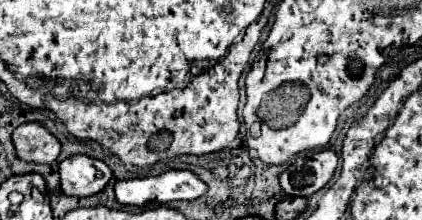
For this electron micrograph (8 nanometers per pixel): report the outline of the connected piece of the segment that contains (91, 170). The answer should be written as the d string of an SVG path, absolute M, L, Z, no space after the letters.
M72 155L60 163L60 189L64 195L96 195L110 179L110 167L88 155Z

